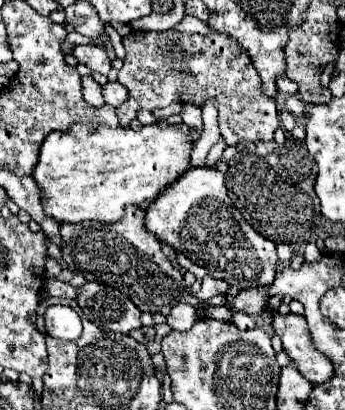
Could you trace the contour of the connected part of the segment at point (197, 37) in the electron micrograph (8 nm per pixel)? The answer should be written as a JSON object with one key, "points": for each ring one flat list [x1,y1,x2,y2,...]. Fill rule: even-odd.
{"points":[[185,16,169,32,131,32,127,38,123,38,123,46,125,58,123,68,119,70,119,82,129,90,129,98,117,108,121,128,129,128,139,110,153,112,169,106,171,102,203,106,207,98,213,98,217,100,219,108,227,108,227,114,219,114,217,120,227,146,273,140,273,132,279,128,275,100,263,98,257,70,251,66,247,54,243,54,243,50,239,50,239,46,235,46,235,42,231,42,225,34,215,34,195,16],[169,36,173,36,175,46,187,50,189,74,179,70,167,56]]}

